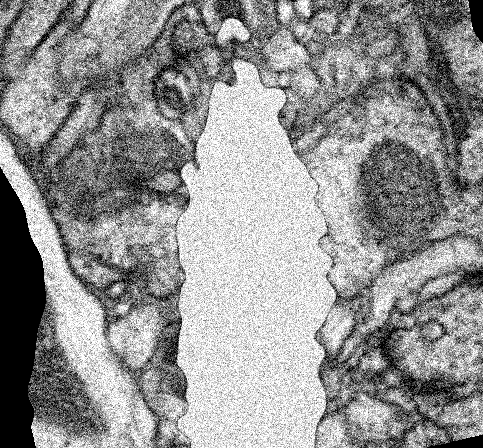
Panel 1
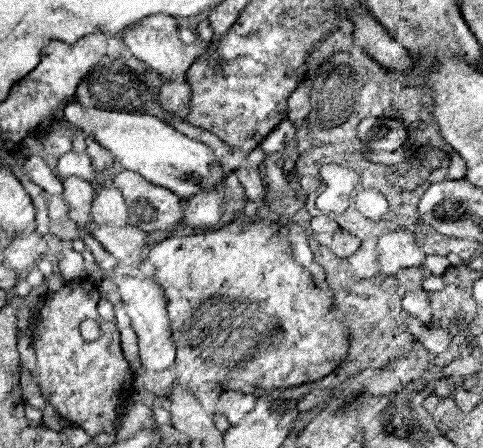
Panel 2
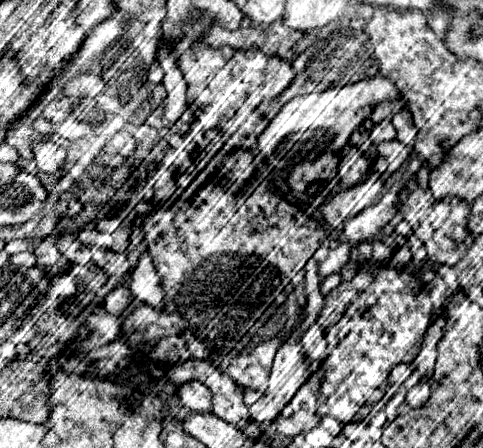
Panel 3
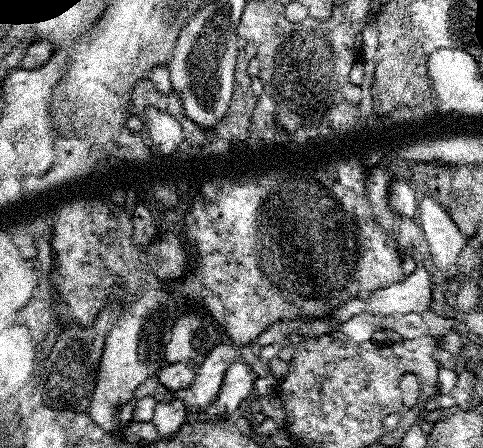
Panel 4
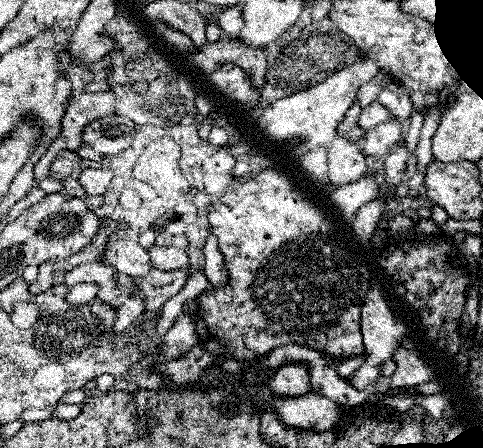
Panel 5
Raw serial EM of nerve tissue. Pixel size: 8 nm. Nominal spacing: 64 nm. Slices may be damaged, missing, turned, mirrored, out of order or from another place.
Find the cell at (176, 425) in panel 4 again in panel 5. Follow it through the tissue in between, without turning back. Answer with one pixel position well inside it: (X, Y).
(379, 141)

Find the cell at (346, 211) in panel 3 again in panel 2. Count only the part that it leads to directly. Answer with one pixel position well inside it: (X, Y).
(124, 243)

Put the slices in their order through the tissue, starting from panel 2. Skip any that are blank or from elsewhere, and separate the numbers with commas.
2, 1, 5, 3, 4

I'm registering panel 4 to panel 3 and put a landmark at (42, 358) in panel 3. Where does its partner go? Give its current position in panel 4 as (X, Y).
(369, 117)

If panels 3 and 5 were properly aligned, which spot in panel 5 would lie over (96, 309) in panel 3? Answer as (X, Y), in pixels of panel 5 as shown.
(174, 319)

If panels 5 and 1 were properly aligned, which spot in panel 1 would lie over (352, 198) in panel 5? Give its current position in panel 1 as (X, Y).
(331, 337)

